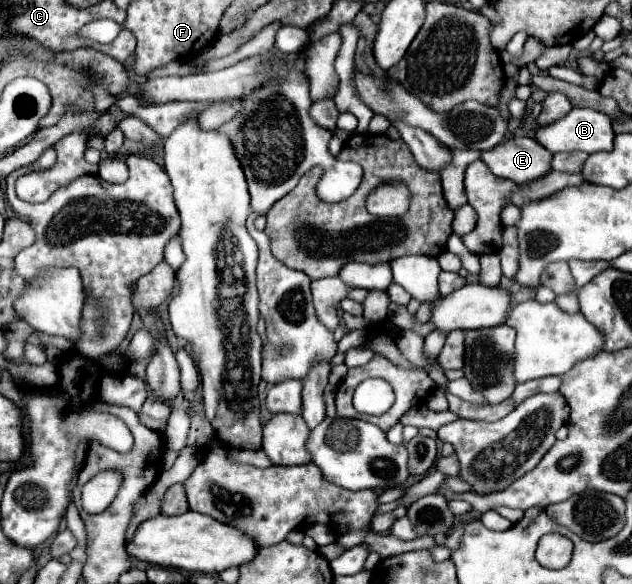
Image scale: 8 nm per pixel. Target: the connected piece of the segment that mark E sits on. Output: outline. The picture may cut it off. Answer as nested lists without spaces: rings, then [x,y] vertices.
[[[515,137],[499,143],[495,149],[483,151],[481,159],[495,175],[519,185],[545,177],[551,171],[549,151],[531,137]]]

